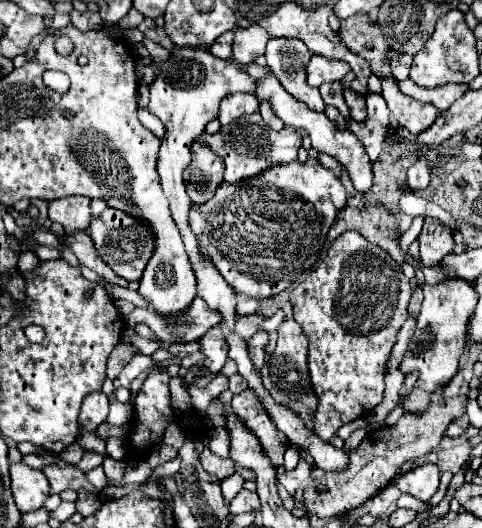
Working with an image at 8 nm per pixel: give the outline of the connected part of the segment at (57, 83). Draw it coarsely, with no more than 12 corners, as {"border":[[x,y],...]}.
{"border":[[46,71],[42,80],[61,94],[70,86],[68,76],[60,71]]}

